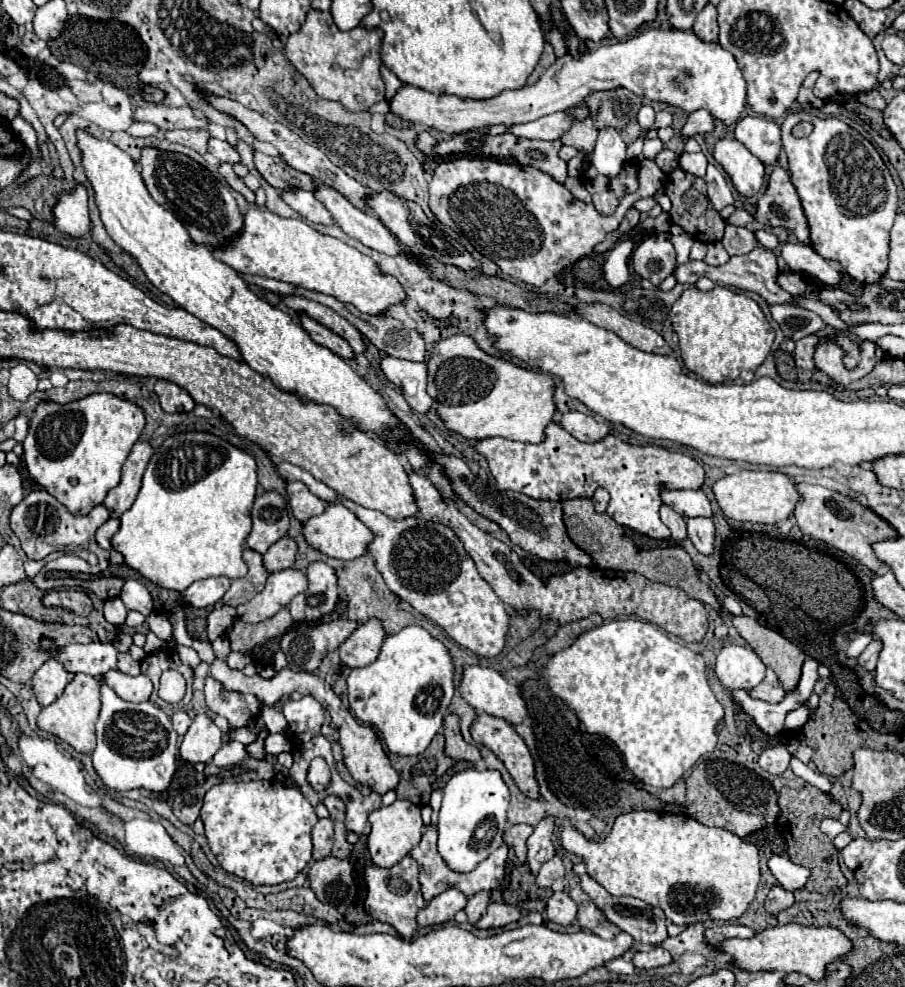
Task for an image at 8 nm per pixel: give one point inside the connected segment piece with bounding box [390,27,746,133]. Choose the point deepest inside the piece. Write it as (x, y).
(672, 66)

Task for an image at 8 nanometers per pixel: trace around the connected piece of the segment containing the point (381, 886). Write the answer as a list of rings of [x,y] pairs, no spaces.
[[[406,855],[400,863],[394,867],[382,869],[376,865],[366,867],[364,871],[366,885],[368,885],[368,895],[366,895],[366,913],[378,921],[390,923],[404,939],[412,939],[418,923],[416,923],[416,913],[426,905],[426,899],[420,893],[420,883],[418,883],[418,865],[416,861]]]

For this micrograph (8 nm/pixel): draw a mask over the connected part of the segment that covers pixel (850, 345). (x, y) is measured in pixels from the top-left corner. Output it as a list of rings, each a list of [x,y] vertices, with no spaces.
[[[837,331],[834,336],[834,341],[837,345],[840,345],[847,354],[844,357],[844,364],[848,368],[854,368],[860,362],[860,348],[858,342],[850,340],[850,338]]]

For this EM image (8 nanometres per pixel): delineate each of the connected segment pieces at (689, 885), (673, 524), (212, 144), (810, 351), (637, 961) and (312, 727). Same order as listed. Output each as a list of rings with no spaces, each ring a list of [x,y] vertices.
[[[630,811],[616,817],[610,835],[600,843],[584,839],[584,835],[572,825],[562,827],[560,843],[566,851],[586,859],[588,875],[598,881],[610,895],[632,895],[646,901],[648,905],[662,907],[666,917],[676,925],[694,925],[704,923],[706,919],[736,919],[748,909],[760,883],[760,857],[756,845],[736,837],[726,829],[702,825],[688,815]]]
[[[662,505],[662,509],[660,509],[660,519],[670,527],[674,541],[684,541],[684,539],[688,537],[684,517],[682,517],[682,515],[676,515],[676,511],[672,511],[672,507]]]
[[[210,139],[210,141],[208,141],[208,151],[210,151],[214,157],[218,157],[218,161],[222,161],[222,163],[230,163],[230,165],[240,163],[238,151],[236,151],[228,141]]]
[[[808,335],[800,341],[796,341],[796,351],[794,351],[794,359],[796,359],[796,365],[802,367],[802,369],[814,369],[814,349],[819,344],[819,339],[816,335]]]
[[[652,947],[652,949],[638,951],[632,961],[638,969],[654,969],[654,967],[662,967],[662,965],[672,963],[672,955],[662,947]]]
[[[304,695],[298,701],[288,701],[282,713],[288,721],[286,735],[290,739],[294,735],[294,739],[306,743],[320,735],[320,727],[324,723],[324,707],[312,695]]]

